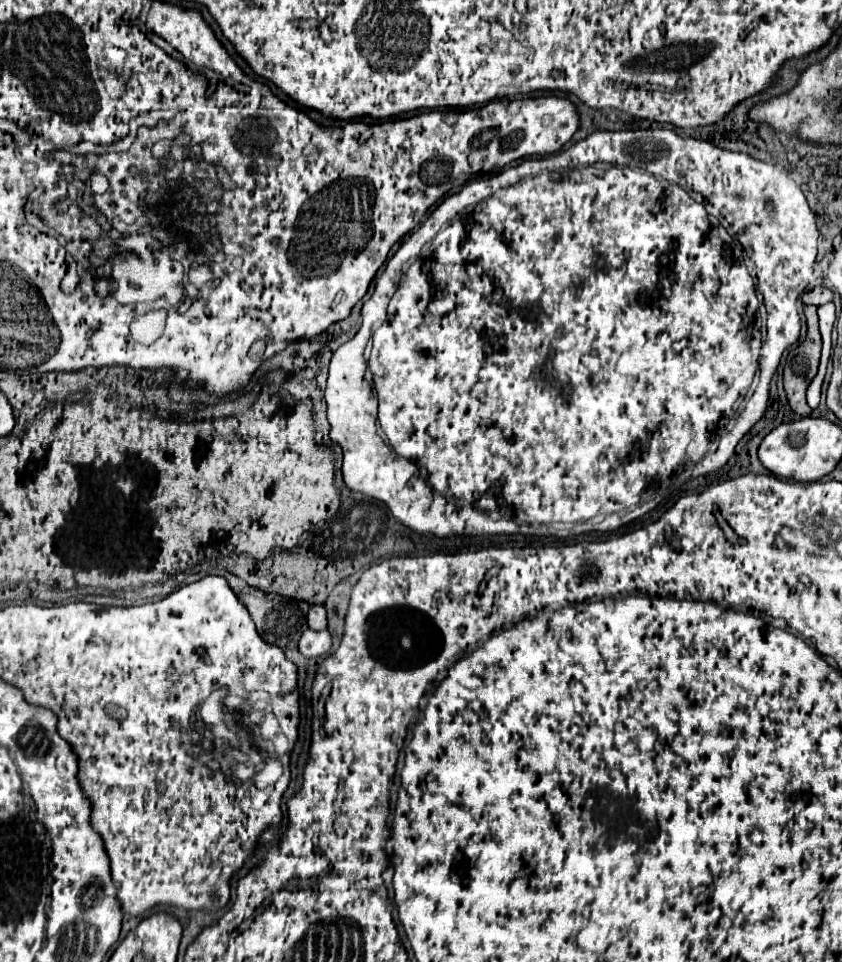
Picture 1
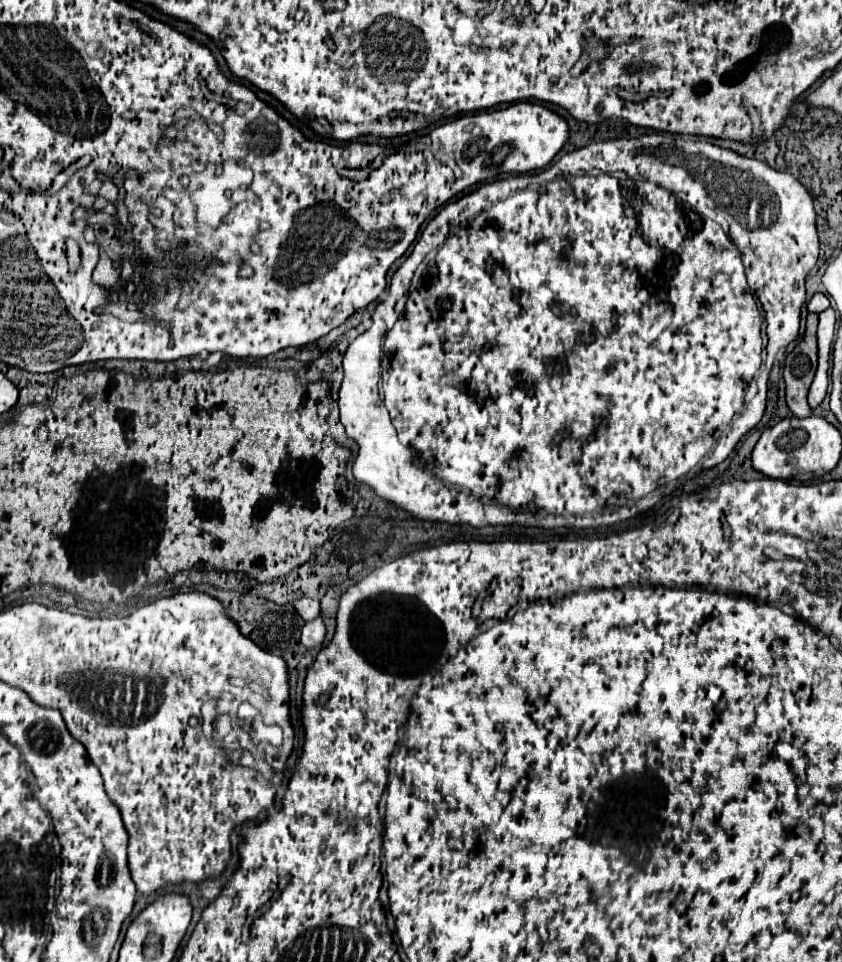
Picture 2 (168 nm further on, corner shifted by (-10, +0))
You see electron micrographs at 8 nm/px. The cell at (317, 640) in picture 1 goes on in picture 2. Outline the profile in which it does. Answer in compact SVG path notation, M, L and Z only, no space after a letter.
M314 618L312 622L306 622L302 626L302 644L306 648L314 648L314 646L320 646L324 642L324 636L326 636L326 628L324 628L324 622L322 618Z

